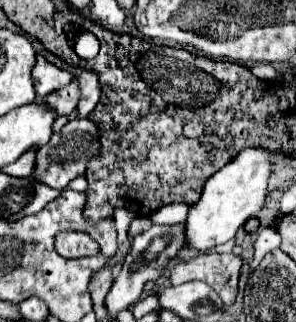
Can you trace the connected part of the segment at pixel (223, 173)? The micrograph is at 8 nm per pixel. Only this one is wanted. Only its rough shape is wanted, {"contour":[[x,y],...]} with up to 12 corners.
{"contour":[[242,150],[210,176],[186,248],[234,238],[264,206],[272,154]]}

